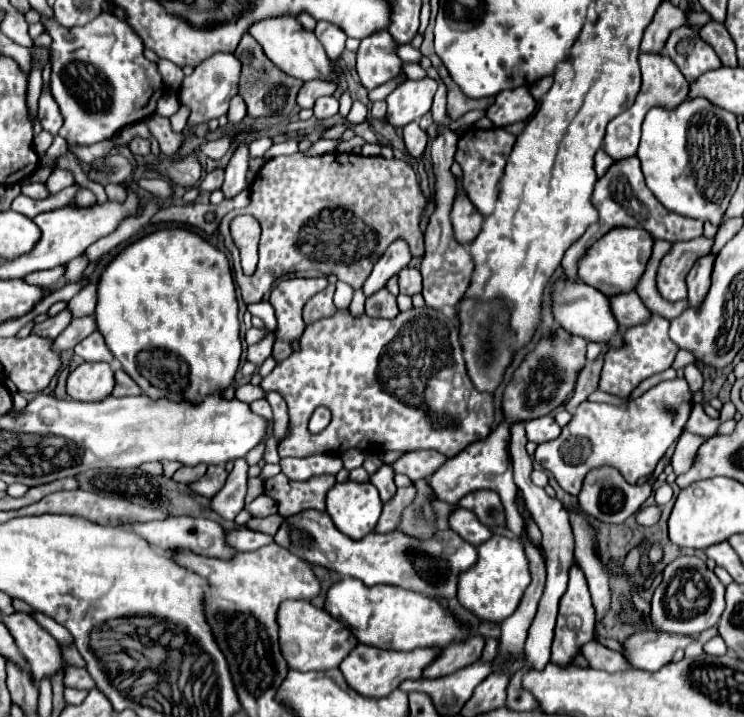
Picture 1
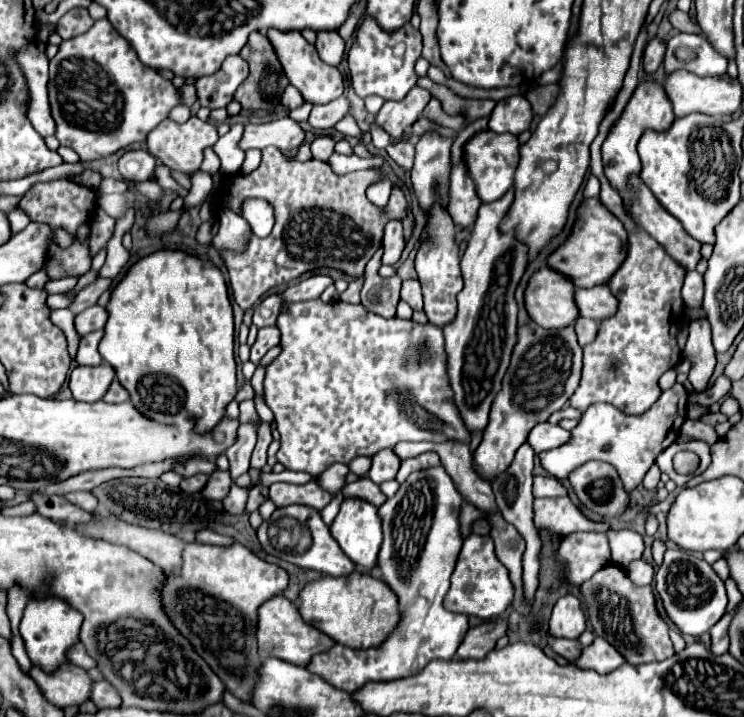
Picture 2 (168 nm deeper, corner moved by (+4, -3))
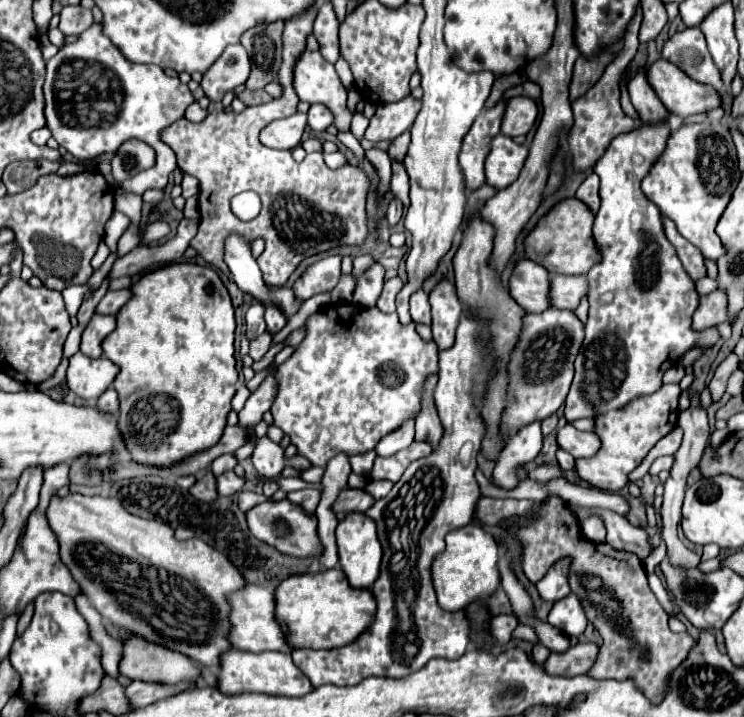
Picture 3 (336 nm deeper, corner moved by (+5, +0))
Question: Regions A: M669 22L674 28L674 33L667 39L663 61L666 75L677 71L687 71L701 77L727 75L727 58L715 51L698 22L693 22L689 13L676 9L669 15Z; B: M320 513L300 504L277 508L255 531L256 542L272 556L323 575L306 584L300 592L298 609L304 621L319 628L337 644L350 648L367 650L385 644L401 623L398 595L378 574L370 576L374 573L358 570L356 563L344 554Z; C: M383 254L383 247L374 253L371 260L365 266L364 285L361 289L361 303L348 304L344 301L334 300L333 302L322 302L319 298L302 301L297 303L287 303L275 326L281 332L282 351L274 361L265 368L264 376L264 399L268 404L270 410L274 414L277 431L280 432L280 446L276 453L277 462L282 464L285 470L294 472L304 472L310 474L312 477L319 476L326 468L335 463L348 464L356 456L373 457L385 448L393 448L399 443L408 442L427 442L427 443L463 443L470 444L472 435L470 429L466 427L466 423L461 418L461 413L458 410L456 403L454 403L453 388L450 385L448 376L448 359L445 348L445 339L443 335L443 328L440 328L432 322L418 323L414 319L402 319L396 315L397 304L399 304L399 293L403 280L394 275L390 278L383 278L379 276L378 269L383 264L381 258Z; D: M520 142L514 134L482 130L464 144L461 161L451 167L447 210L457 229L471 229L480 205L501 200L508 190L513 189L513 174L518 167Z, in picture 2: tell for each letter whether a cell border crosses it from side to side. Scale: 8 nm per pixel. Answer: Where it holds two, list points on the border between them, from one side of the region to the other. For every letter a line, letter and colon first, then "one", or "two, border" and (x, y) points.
A: two, border (674, 32), (695, 33), (706, 38)
B: two, border (357, 570), (348, 575), (323, 575)
C: two, border (360, 304), (368, 311), (377, 313), (385, 318), (394, 316)
D: two, border (461, 160), (475, 193), (482, 202)

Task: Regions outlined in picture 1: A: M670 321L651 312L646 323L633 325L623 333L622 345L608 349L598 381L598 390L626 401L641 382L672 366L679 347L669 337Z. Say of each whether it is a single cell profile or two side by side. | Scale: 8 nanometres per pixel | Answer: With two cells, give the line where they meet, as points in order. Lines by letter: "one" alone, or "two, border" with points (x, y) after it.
A: one

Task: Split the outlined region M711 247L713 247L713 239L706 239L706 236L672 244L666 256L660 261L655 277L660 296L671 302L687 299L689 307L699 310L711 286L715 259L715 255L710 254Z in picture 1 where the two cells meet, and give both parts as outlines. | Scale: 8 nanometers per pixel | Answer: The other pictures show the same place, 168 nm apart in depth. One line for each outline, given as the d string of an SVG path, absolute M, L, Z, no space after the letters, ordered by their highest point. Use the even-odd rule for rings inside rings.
M706 236L672 244L655 277L660 296L671 302L686 300L686 276L700 257L710 254L711 247L713 239Z
M714 254L700 257L686 276L687 302L694 310L700 309L710 289L714 259Z

